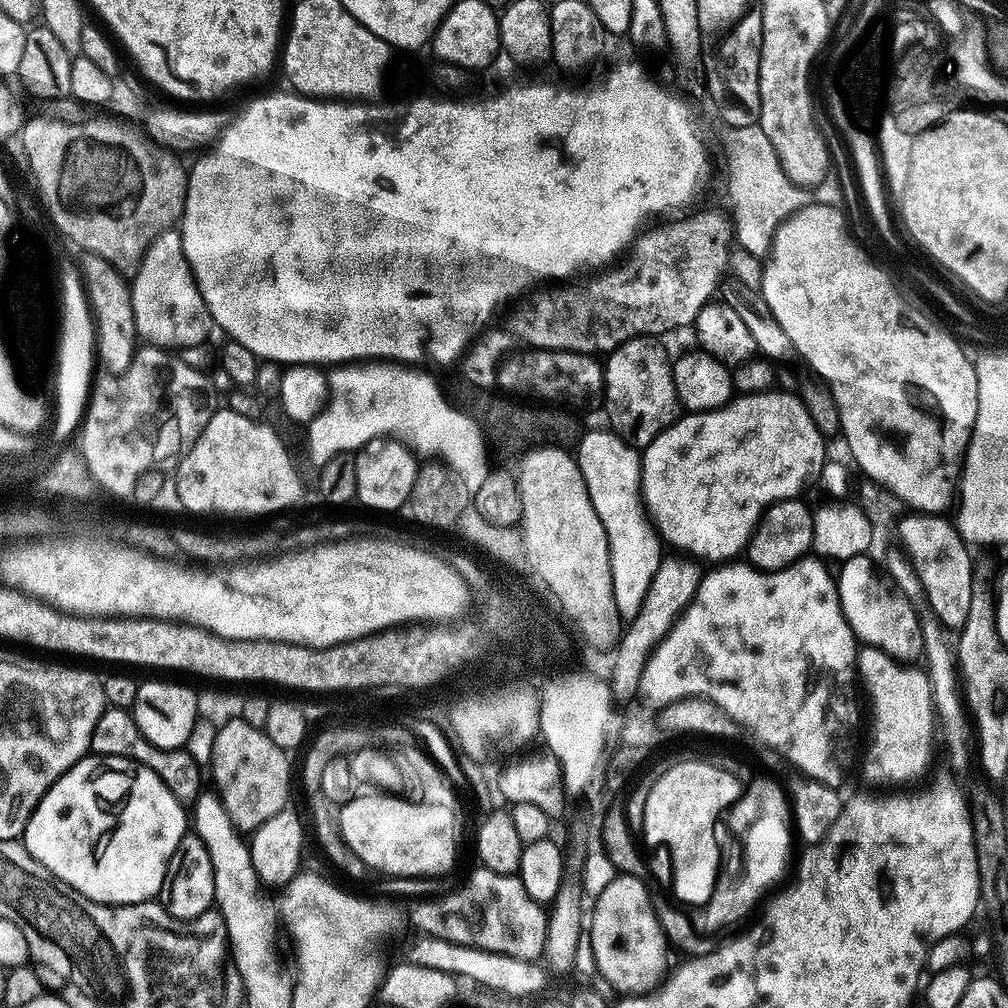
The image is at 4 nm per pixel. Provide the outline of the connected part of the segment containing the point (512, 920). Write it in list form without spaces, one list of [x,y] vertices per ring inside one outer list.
[[[483,866],[465,882],[461,888],[448,890],[439,898],[424,898],[412,908],[410,924],[417,928],[417,933],[426,936],[440,936],[446,942],[454,942],[471,948],[481,948],[483,952],[501,952],[510,958],[529,962],[541,959],[544,943],[547,940],[548,912],[526,894],[519,875],[507,876],[494,874],[494,870]]]

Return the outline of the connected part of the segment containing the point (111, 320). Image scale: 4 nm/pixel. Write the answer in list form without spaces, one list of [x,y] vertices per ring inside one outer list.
[[[91,254],[83,257],[83,288],[87,295],[88,307],[95,325],[95,355],[99,363],[104,363],[109,373],[124,372],[130,366],[132,355],[138,347],[134,306],[129,281],[112,265],[100,256]]]

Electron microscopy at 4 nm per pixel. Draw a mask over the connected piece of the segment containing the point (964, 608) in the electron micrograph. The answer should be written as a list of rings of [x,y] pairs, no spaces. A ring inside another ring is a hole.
[[[908,514],[899,521],[899,547],[912,564],[929,596],[930,606],[948,630],[959,630],[970,614],[974,563],[969,545],[958,534],[951,519],[940,514]]]

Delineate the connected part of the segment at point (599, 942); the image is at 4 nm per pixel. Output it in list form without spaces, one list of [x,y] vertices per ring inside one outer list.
[[[617,874],[614,882],[602,890],[602,894],[595,897],[593,908],[590,908],[590,926],[592,922],[592,956],[596,959],[596,968],[600,976],[612,988],[617,988],[620,994],[628,996],[643,996],[652,994],[665,983],[669,975],[668,952],[670,945],[664,937],[664,927],[656,917],[656,911],[652,908],[653,897],[648,896],[648,888],[645,881],[638,876],[626,876]]]

